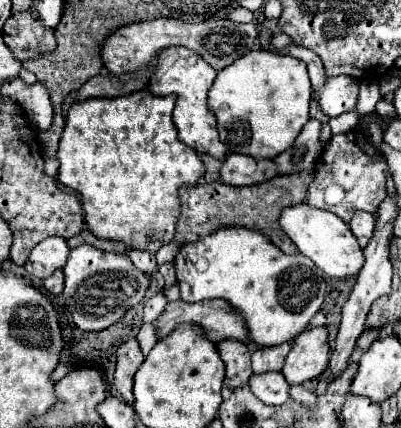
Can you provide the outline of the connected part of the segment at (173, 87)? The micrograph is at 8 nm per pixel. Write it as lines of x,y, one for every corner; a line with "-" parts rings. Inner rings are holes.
169,47
169,49
161,51
157,67
151,75
149,91
153,95
171,95
171,93
177,95
177,103
173,109
173,123
177,127
179,139
185,145
189,145
193,151
197,151
199,155
207,153
211,157
223,159
227,149
219,141
217,121
207,109
207,91
211,89
211,83
215,81
215,75
217,75
217,71
213,71
213,67
207,61
197,57
197,53
193,53
185,47

